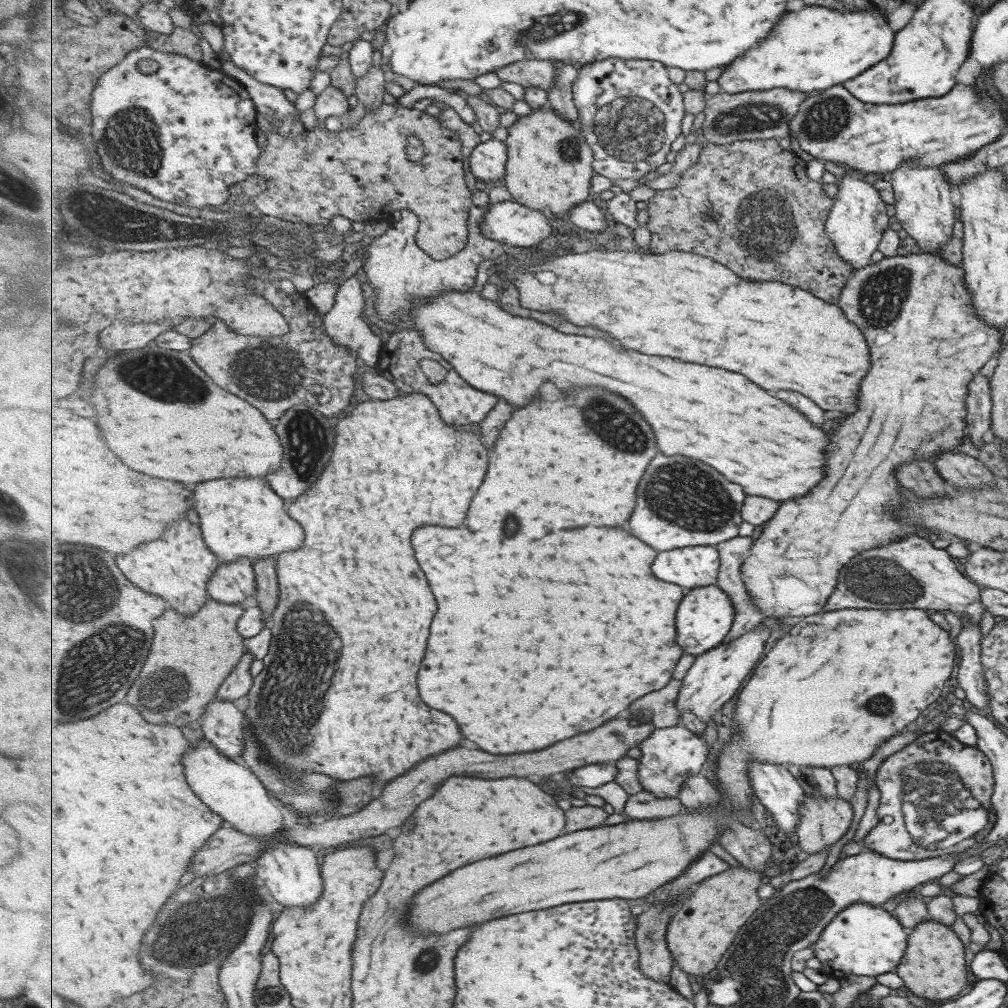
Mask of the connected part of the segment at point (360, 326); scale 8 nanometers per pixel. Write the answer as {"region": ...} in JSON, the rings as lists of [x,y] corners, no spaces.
{"region":[[[349,278],[339,286],[337,292],[337,302],[335,306],[324,315],[325,331],[329,337],[335,339],[335,343],[345,345],[349,349],[359,354],[360,358],[369,366],[377,366],[381,360],[384,343],[381,342],[379,335],[373,334],[373,327],[369,324],[363,315],[365,302],[369,301],[366,296],[363,296],[361,290],[361,282],[359,278]]]}

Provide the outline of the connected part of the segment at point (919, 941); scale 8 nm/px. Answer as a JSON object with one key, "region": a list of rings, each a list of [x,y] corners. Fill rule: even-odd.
{"region":[[[923,920],[909,930],[907,947],[901,962],[894,968],[903,986],[913,996],[933,1002],[945,1002],[959,994],[967,983],[967,970],[963,959],[962,943],[951,928],[939,924],[937,920]]]}

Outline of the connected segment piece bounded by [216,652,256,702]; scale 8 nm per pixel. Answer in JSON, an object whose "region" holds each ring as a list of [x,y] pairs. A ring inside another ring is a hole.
{"region":[[[251,652],[243,655],[237,669],[229,675],[220,686],[220,691],[216,694],[217,700],[229,700],[235,702],[239,698],[248,695],[254,683],[254,676],[251,674],[251,664],[255,661],[255,656]]]}

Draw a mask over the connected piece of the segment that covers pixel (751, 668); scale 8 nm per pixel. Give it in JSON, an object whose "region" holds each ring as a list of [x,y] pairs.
{"region":[[[760,625],[737,639],[724,641],[719,646],[707,651],[703,656],[696,657],[695,663],[690,668],[687,676],[682,680],[677,709],[679,716],[683,717],[685,711],[697,713],[701,722],[713,719],[713,715],[720,711],[723,704],[730,704],[739,693],[739,688],[745,684],[745,680],[755,671],[757,662],[761,660],[767,640],[771,638],[771,630],[767,626]]]}

